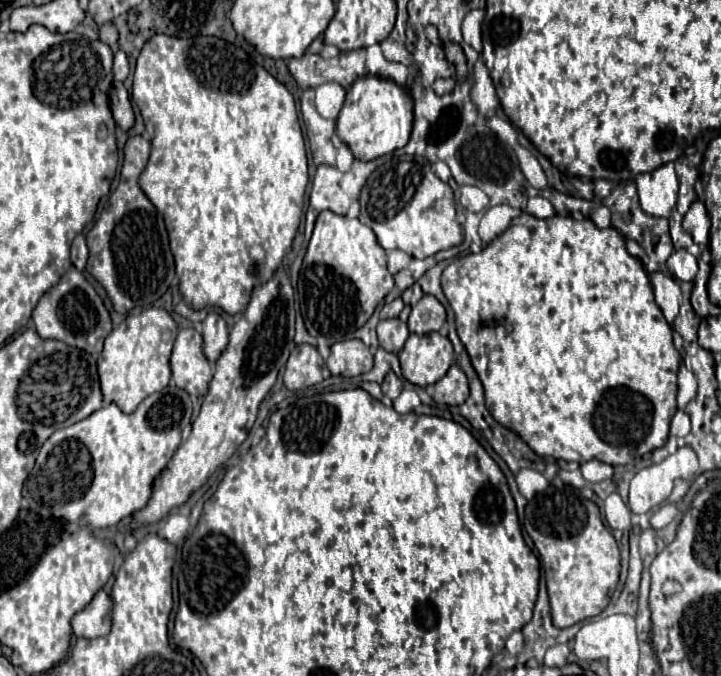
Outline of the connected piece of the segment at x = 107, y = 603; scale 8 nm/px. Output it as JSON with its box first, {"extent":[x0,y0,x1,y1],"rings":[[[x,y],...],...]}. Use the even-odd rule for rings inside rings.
{"extent":[72,590,112,638],"rings":[[[100,590],[94,600],[72,618],[72,632],[78,638],[100,638],[110,632],[112,600],[106,590]]]}

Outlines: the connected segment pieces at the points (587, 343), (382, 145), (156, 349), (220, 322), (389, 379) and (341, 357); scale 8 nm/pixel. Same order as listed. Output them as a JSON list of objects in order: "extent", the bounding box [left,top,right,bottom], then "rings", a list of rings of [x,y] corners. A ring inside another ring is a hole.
[{"extent":[442,212,680,466],"rings":[[[526,212],[516,216],[510,228],[492,240],[480,254],[468,254],[464,258],[456,258],[442,272],[442,290],[456,314],[456,330],[458,336],[470,356],[470,362],[484,386],[486,404],[490,404],[490,412],[496,422],[516,432],[538,456],[552,456],[556,460],[566,462],[588,462],[592,458],[610,464],[624,466],[650,454],[660,448],[668,438],[668,426],[672,416],[676,414],[676,374],[680,366],[680,354],[672,342],[672,330],[662,316],[662,310],[654,302],[654,290],[650,278],[644,270],[644,264],[638,258],[632,258],[626,250],[624,238],[614,228],[596,228],[590,218],[574,220],[564,216],[552,216],[546,220],[534,218]]]},{"extent":[336,76,414,160],"rings":[[[360,76],[348,90],[336,122],[338,136],[348,144],[356,160],[374,160],[408,144],[414,122],[414,102],[408,88],[382,76]]]},{"extent":[98,308,180,414],"rings":[[[150,308],[138,316],[128,316],[116,330],[112,330],[104,342],[102,358],[98,358],[104,402],[114,402],[122,412],[130,414],[146,396],[164,390],[172,374],[168,358],[178,330],[180,326],[164,308]]]},{"extent":[202,312,228,364],"rings":[[[210,312],[202,324],[204,324],[202,330],[204,354],[214,364],[224,352],[224,348],[228,346],[228,326],[218,312]]]},{"extent":[382,372,402,400],"rings":[[[390,372],[390,374],[384,378],[384,382],[382,382],[382,392],[384,392],[384,396],[388,396],[390,400],[396,400],[396,398],[400,396],[400,392],[402,392],[402,380],[400,380],[394,372]]]},{"extent":[326,340,374,378],"rings":[[[344,340],[332,344],[326,366],[334,376],[352,378],[370,372],[374,366],[374,356],[362,340]]]}]

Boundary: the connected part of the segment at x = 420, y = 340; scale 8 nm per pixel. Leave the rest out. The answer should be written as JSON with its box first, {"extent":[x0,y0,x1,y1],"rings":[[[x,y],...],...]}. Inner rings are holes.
{"extent":[398,332,454,386],"rings":[[[430,332],[424,336],[410,334],[404,348],[398,354],[402,376],[416,386],[436,384],[448,368],[454,364],[452,342],[440,332]]]}

